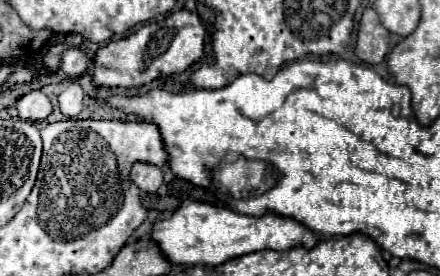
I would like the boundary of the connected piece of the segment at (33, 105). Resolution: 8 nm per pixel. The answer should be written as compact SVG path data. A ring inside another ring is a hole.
M30 91L28 95L16 101L16 109L18 109L20 119L40 123L52 113L52 103L42 91Z

